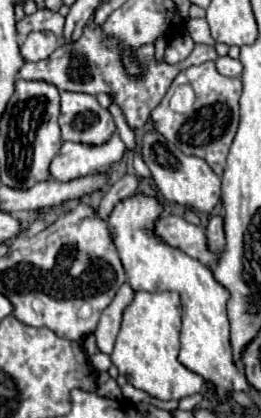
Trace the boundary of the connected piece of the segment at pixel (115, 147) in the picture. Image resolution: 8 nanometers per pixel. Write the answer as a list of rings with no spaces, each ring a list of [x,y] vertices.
[[[114,133],[102,145],[66,141],[58,151],[58,155],[54,157],[50,173],[58,181],[72,181],[78,177],[86,177],[118,163],[124,157],[124,151],[126,145],[118,137],[118,133]]]

